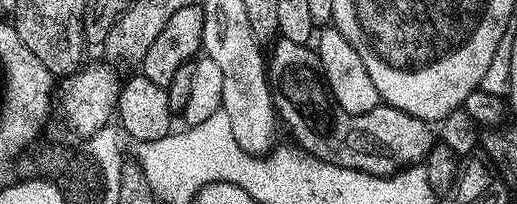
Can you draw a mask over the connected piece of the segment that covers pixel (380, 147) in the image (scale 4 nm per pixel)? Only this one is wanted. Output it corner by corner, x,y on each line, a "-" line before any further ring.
278,38
272,47
273,56
267,59
269,91
280,122
289,126
301,151
331,165
382,177
424,164
435,142
434,128
424,119
388,105
371,113
347,113
323,89
321,62
312,46

